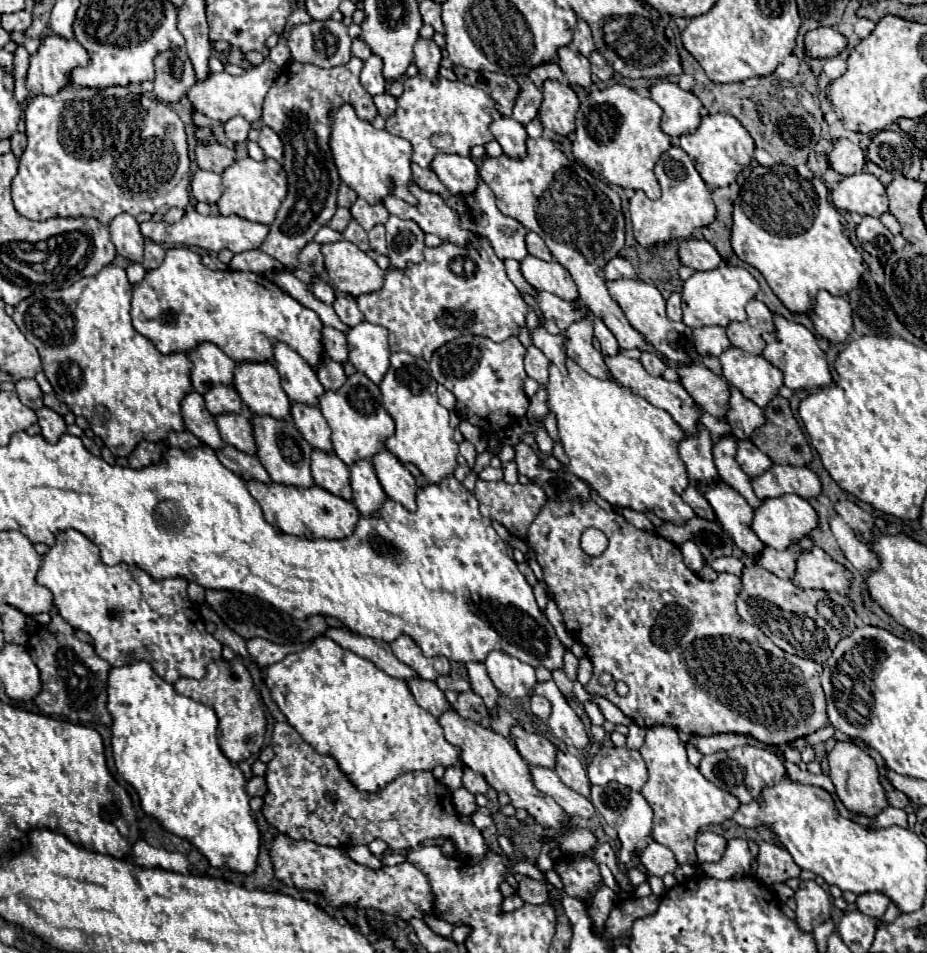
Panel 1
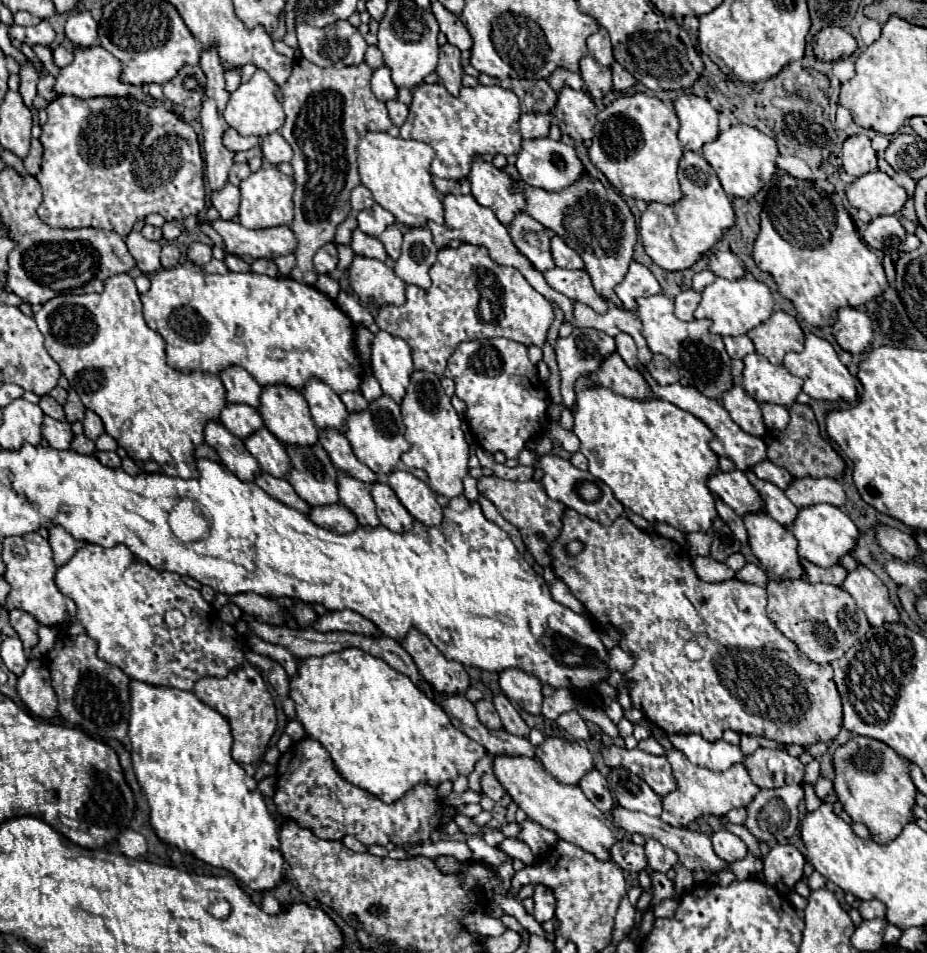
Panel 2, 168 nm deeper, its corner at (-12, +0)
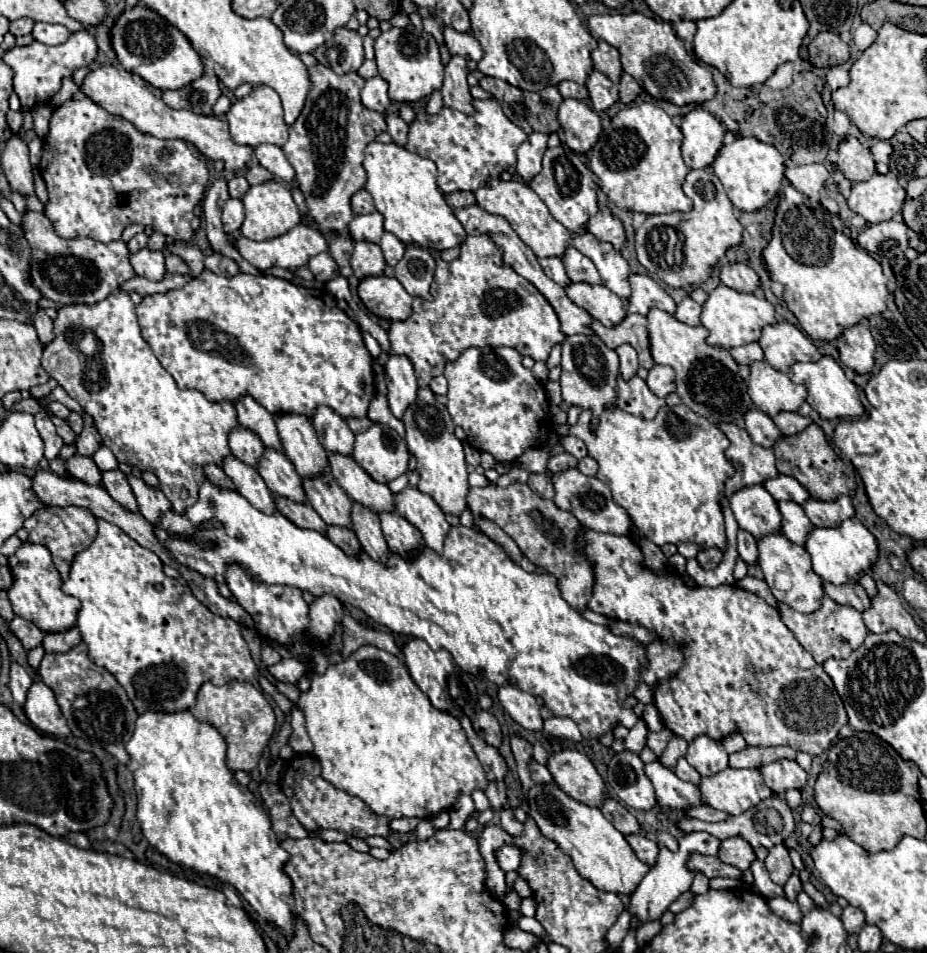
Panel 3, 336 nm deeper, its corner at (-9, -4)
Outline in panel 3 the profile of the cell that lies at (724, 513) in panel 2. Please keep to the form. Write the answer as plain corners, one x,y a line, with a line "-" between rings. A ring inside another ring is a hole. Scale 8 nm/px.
739,529
737,533
737,551
739,551
739,557
745,561
745,563
757,563
757,541
753,539
753,535
749,535
749,531
743,531

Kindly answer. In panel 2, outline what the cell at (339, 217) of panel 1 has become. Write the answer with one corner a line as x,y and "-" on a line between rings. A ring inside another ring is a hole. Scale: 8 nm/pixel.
352,211
350,213
350,217
338,227
338,231
336,231
336,239
334,239
334,243
336,245
350,245
350,239
352,239
352,231
358,227
358,223
356,223
356,213

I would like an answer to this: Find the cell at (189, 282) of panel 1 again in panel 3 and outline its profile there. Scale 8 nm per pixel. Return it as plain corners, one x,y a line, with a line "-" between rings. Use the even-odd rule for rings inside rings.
205,269
199,277
191,279
181,289
171,289
167,293
143,297
143,301
137,305
137,319
139,319
139,325
141,325
141,331
143,331
143,339
151,345
151,349
155,351
155,357
159,359
163,369
167,373
171,373
177,387
179,389
197,389
211,401
227,399
227,401
235,403
239,397
251,395
269,413
293,411
293,413
301,413
301,415
307,415
307,417
311,417
319,405
327,405
333,411
337,411
341,417
347,419
347,417
365,417
367,415
367,405
369,405
371,397
375,395
371,355
365,349
365,343
361,339
361,329
351,317
347,317
347,313
343,309
339,309
339,305
335,303
335,297
327,289
307,289
307,287
295,285
291,281
273,277
273,275
255,277
255,275
237,273
235,277
221,277
221,275
215,275
209,269

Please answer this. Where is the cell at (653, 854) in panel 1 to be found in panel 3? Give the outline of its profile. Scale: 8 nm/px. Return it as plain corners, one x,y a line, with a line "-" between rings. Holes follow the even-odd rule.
629,835
625,837
627,843
631,845
631,849
637,853
637,857
647,863
649,867
653,867
653,863
657,863
657,855
659,855
659,845
651,839
645,839
641,835

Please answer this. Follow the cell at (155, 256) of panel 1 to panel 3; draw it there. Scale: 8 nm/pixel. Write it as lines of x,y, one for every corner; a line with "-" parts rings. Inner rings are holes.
173,253
165,255
165,267
167,267
167,273
189,273
185,261

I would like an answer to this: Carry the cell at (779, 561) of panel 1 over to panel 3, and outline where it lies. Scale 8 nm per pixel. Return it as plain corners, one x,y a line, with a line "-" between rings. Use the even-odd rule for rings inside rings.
823,583
825,595
831,597
833,601
841,605
851,605
857,611
865,611
869,607
869,595
859,583
845,583
845,585
833,585
833,583

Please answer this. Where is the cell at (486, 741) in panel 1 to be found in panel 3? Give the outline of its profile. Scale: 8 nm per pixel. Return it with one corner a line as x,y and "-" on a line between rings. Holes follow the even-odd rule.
555,783
533,785
527,791
529,799
529,817
539,825
541,833
553,839
575,863
577,871
589,879
597,889
613,891
617,895
627,895
637,889
649,865
637,859
635,851
625,841
623,833
619,833
597,807
589,807
573,797
565,795

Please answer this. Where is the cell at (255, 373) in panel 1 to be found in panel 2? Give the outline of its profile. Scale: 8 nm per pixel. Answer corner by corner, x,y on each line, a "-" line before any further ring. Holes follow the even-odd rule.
270,385
262,389
260,399
260,415
264,419
264,425
284,443
284,445
296,445
296,447
312,447
318,443
318,427
314,425
310,417
310,409
306,399
300,391
286,387
286,385

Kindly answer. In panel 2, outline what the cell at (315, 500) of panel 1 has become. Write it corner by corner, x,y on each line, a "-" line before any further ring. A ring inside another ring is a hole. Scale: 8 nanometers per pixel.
324,505
324,507
312,507
310,511
310,519
334,533
352,533
358,529
358,521
356,517
342,505

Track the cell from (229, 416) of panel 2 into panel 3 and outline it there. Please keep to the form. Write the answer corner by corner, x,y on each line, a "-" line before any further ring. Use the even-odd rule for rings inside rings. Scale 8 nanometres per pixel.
237,425
229,433
229,447
231,447
231,453
237,459
245,461
251,467
257,467
257,461
263,455
263,449
265,449
265,445
257,437
257,433
249,431
249,429
241,427
241,425

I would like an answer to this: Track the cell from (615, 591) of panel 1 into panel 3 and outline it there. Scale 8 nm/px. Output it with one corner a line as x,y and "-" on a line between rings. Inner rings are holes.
581,527
577,541
583,543
583,557
591,563
595,577
593,595
587,607
609,619
645,627
663,643
675,645
685,655
679,673
653,687
655,707
673,735
691,743
699,735
723,739
739,727
747,745
789,745
795,751
809,755
823,755
831,747
839,729
847,723
843,701
837,695
831,677
797,643
773,605
737,585
719,585
715,589
689,587
681,575
673,573
671,565
667,565
663,573
653,573
645,567
643,551
629,535
597,533

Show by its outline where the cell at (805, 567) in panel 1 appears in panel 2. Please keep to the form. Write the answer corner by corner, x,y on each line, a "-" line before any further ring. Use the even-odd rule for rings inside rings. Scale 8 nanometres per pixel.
858,565
856,571
850,571
842,589
852,595
856,605
866,613
872,627
900,621
898,609
890,601
888,587
868,567

